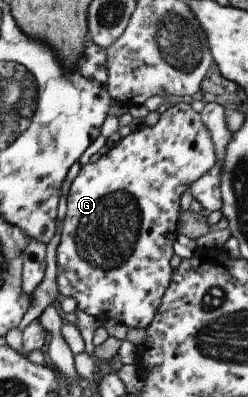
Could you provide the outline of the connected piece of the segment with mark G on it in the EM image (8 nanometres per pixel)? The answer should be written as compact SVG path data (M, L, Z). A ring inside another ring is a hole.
M179 102L168 107L157 119L154 125L143 125L142 128L131 131L125 137L119 139L111 147L104 148L100 157L93 163L81 166L76 177L70 184L66 195L66 212L62 221L59 243L55 255L55 283L57 291L65 297L71 297L75 301L77 309L89 314L92 318L98 318L102 322L107 319L115 319L122 323L127 329L146 329L151 323L159 307L161 297L169 285L172 269L169 259L173 255L173 242L177 237L177 218L179 217L179 197L189 189L193 181L197 181L201 175L207 173L215 163L214 148L211 137L207 136L205 127L201 123L199 113L195 112L190 103Z

